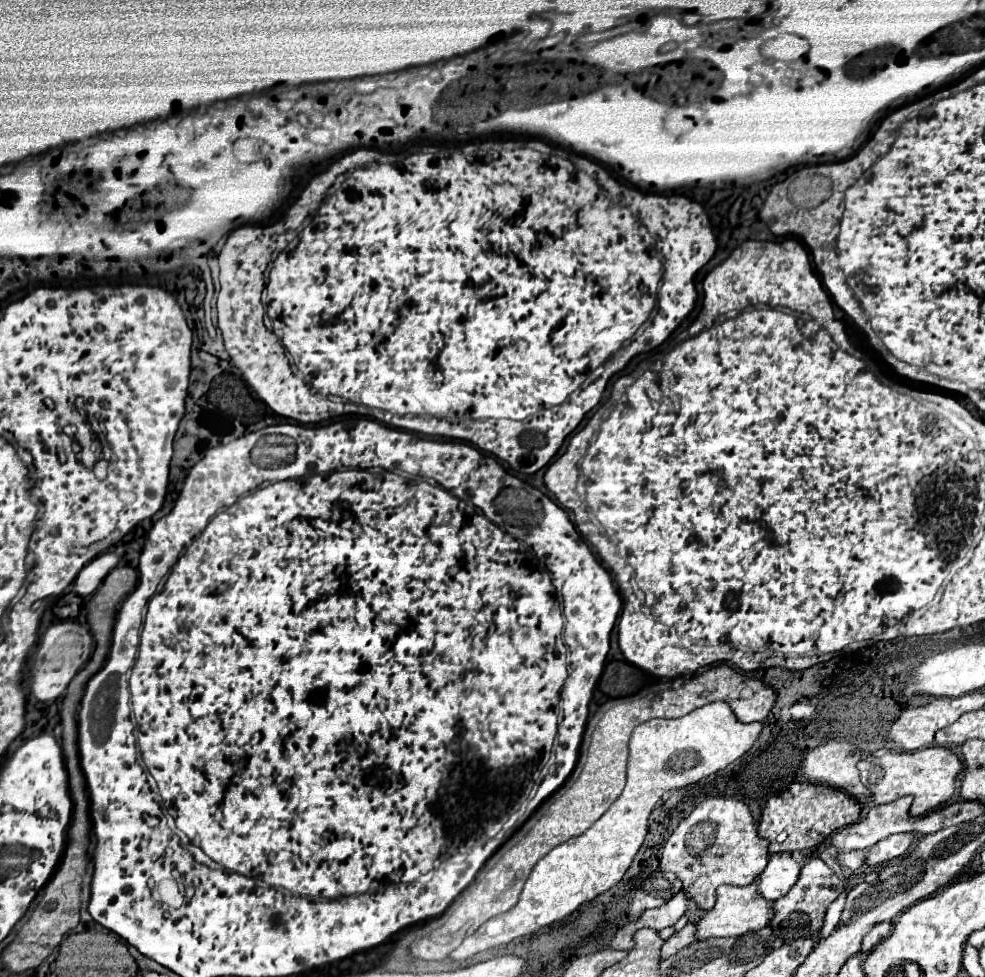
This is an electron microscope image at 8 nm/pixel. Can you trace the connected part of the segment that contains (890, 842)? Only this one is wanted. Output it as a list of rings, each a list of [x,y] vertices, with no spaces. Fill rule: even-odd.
[[[892,834],[870,848],[864,864],[874,866],[874,864],[884,864],[892,858],[898,858],[908,850],[910,842],[912,842],[912,834]]]

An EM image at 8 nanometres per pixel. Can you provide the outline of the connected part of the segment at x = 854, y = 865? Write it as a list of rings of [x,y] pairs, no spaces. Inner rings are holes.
[[[858,850],[858,852],[842,852],[842,854],[838,854],[838,856],[836,856],[836,860],[838,860],[838,864],[840,864],[840,866],[850,868],[850,870],[854,872],[854,870],[858,870],[858,868],[862,866],[862,860],[864,860],[866,852],[868,852],[868,850]]]

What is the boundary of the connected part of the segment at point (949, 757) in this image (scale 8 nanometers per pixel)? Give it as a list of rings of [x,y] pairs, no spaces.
[[[938,746],[920,748],[914,752],[898,752],[882,748],[872,752],[868,758],[860,760],[858,770],[862,782],[868,782],[870,800],[874,804],[886,804],[902,796],[912,796],[914,802],[910,806],[910,816],[918,818],[932,812],[940,804],[948,802],[956,794],[958,790],[956,776],[962,772],[962,762],[952,750]]]

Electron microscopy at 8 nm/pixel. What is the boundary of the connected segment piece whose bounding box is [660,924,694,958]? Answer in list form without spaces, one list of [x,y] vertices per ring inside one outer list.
[[[686,924],[680,932],[676,932],[676,934],[672,934],[664,944],[662,944],[662,958],[670,958],[670,956],[674,956],[678,950],[682,950],[684,946],[688,946],[688,944],[692,944],[694,942],[694,924]]]

